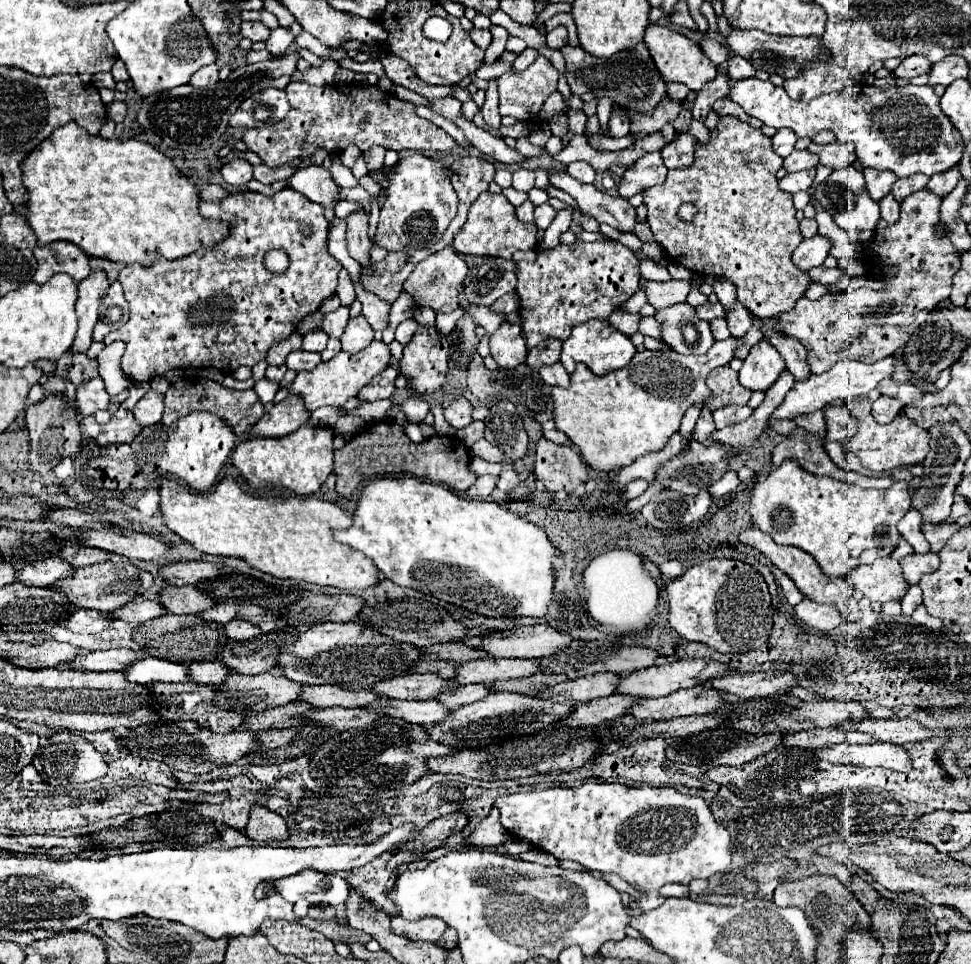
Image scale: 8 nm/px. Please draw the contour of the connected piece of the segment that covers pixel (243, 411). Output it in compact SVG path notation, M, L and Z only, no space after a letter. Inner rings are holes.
M185 376L169 386L169 390L165 394L163 424L175 422L177 418L185 416L185 412L189 412L189 410L207 410L207 412L213 412L213 414L225 418L237 436L249 434L251 428L257 424L257 420L265 414L265 406L259 400L255 390L225 388L223 384L209 380L209 378L201 378L201 376Z

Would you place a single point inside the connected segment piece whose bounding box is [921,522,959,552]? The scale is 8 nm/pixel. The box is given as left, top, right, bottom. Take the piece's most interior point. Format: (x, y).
(937, 534)

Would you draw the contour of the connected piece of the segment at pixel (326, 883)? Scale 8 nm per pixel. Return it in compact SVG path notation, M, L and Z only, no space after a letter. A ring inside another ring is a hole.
M303 870L293 876L273 880L267 894L281 894L287 902L307 900L309 904L331 904L335 906L335 919L341 926L349 926L345 913L345 900L349 894L349 882L337 874L323 874L317 870Z

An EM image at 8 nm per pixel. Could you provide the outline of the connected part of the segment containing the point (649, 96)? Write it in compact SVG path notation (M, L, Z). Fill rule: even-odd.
M639 42L635 48L617 52L617 56L611 56L605 60L589 56L581 48L573 48L573 46L563 46L561 54L565 56L565 62L567 62L567 80L569 80L571 92L577 96L591 94L591 92L599 98L607 96L615 104L629 108L633 114L651 114L667 96L665 80L657 70L645 42Z

